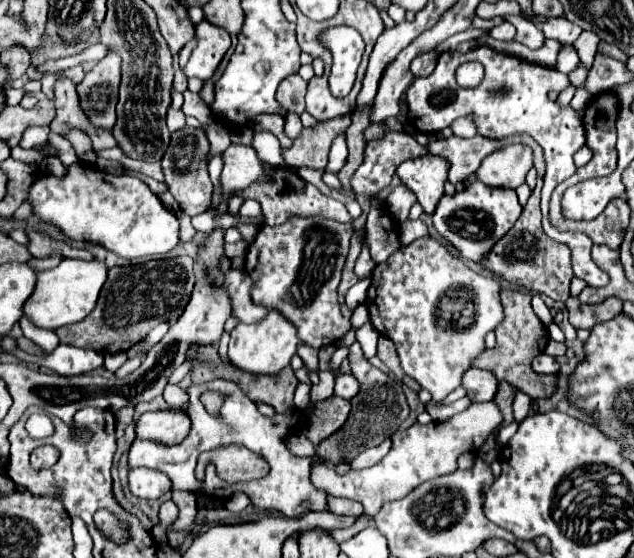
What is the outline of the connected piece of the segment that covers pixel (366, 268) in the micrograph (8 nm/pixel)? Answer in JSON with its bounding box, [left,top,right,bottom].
[355,228,375,278]

